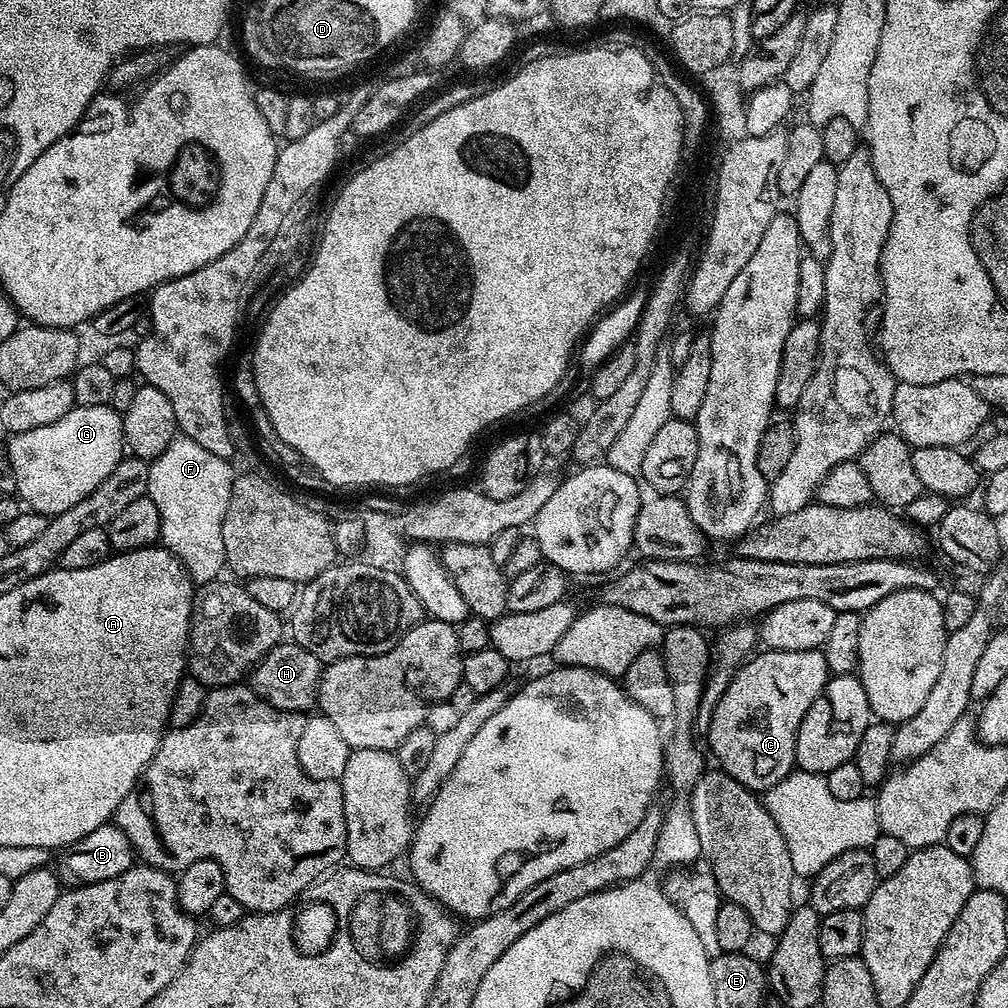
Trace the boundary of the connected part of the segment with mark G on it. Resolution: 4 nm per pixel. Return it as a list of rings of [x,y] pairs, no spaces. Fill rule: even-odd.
[[[111,406],[74,407],[58,422],[38,430],[15,433],[7,441],[8,461],[16,479],[19,499],[33,512],[49,518],[70,510],[86,494],[94,494],[126,455],[124,422]]]

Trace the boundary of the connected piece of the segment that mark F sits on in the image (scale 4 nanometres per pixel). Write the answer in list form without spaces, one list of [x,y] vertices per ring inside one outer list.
[[[178,434],[163,454],[149,463],[147,495],[158,509],[161,545],[183,562],[197,585],[219,579],[226,568],[221,526],[236,477],[228,463],[225,457],[212,454],[183,434]]]

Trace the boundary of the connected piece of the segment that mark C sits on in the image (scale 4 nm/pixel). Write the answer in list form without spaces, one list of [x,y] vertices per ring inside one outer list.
[[[761,651],[761,656],[753,655],[751,659],[740,665],[736,675],[732,677],[730,686],[714,706],[710,726],[706,733],[707,751],[717,760],[719,771],[730,774],[742,786],[750,791],[763,794],[770,786],[782,782],[796,768],[796,735],[802,718],[806,718],[806,710],[814,706],[814,698],[822,694],[828,684],[830,675],[826,666],[823,651],[811,652],[774,652]]]

